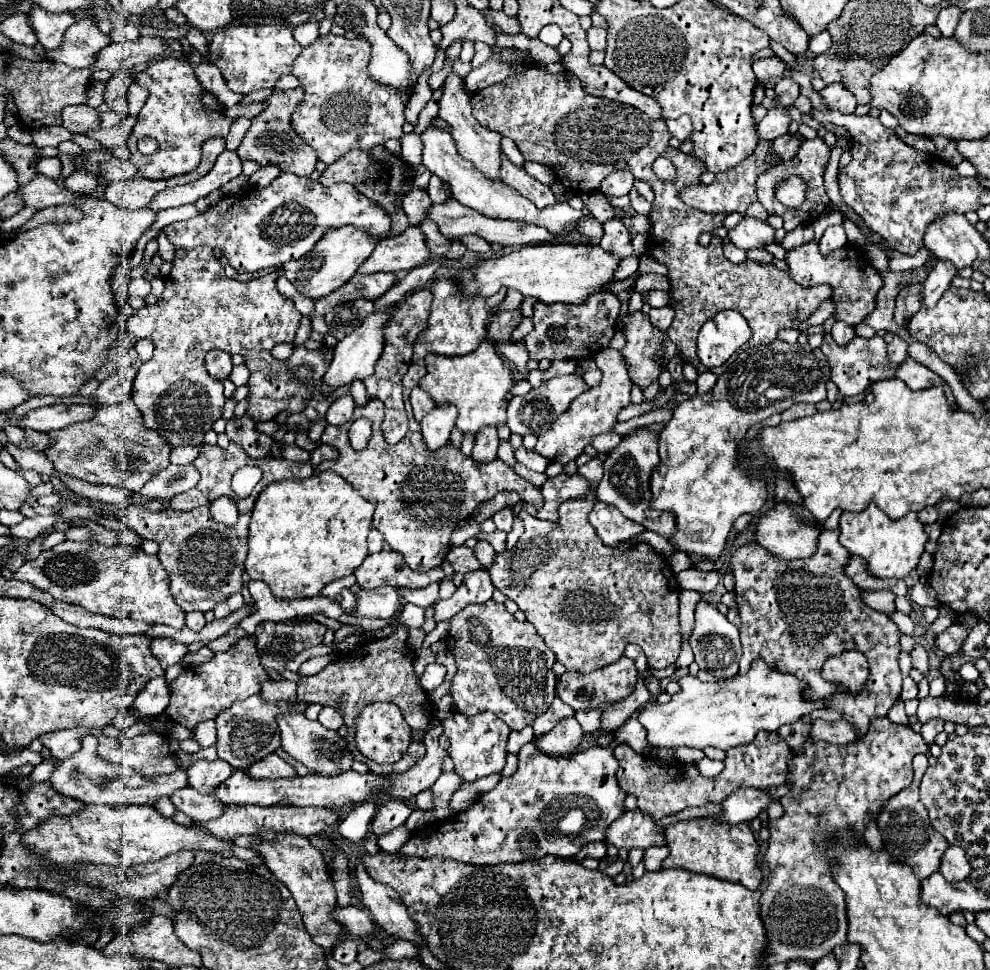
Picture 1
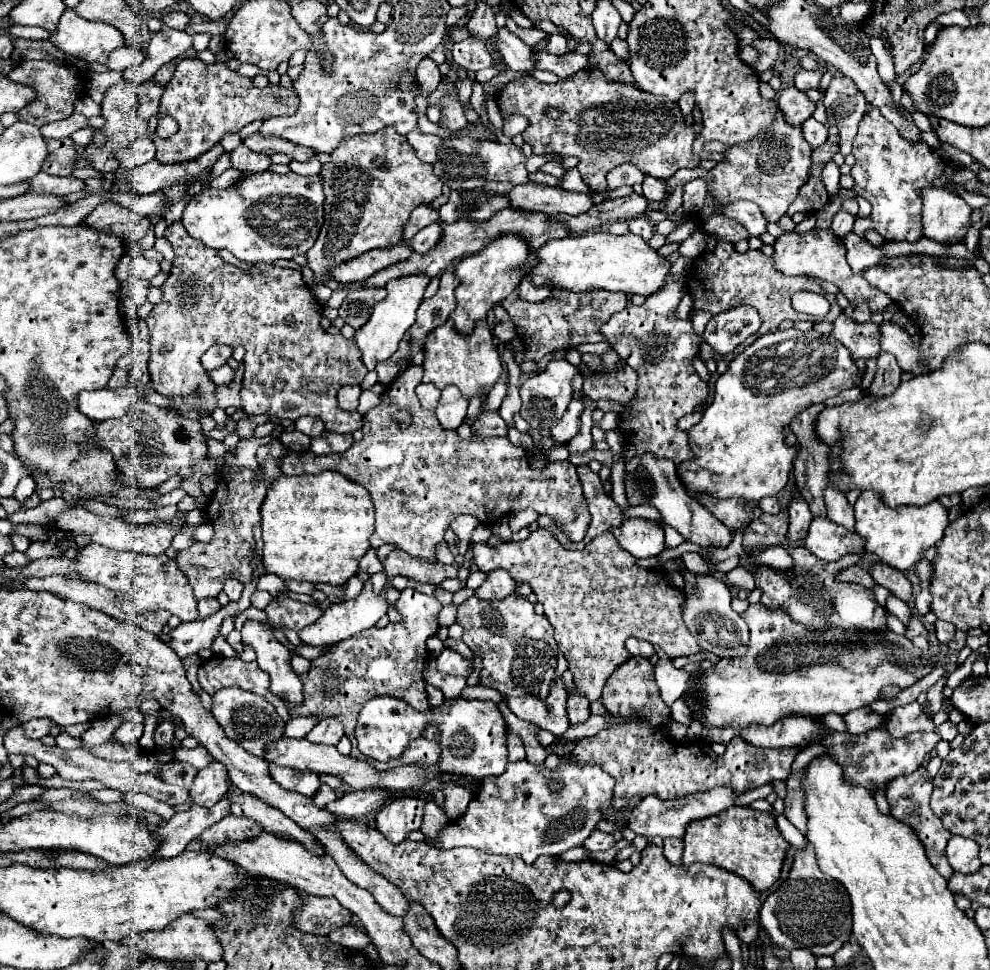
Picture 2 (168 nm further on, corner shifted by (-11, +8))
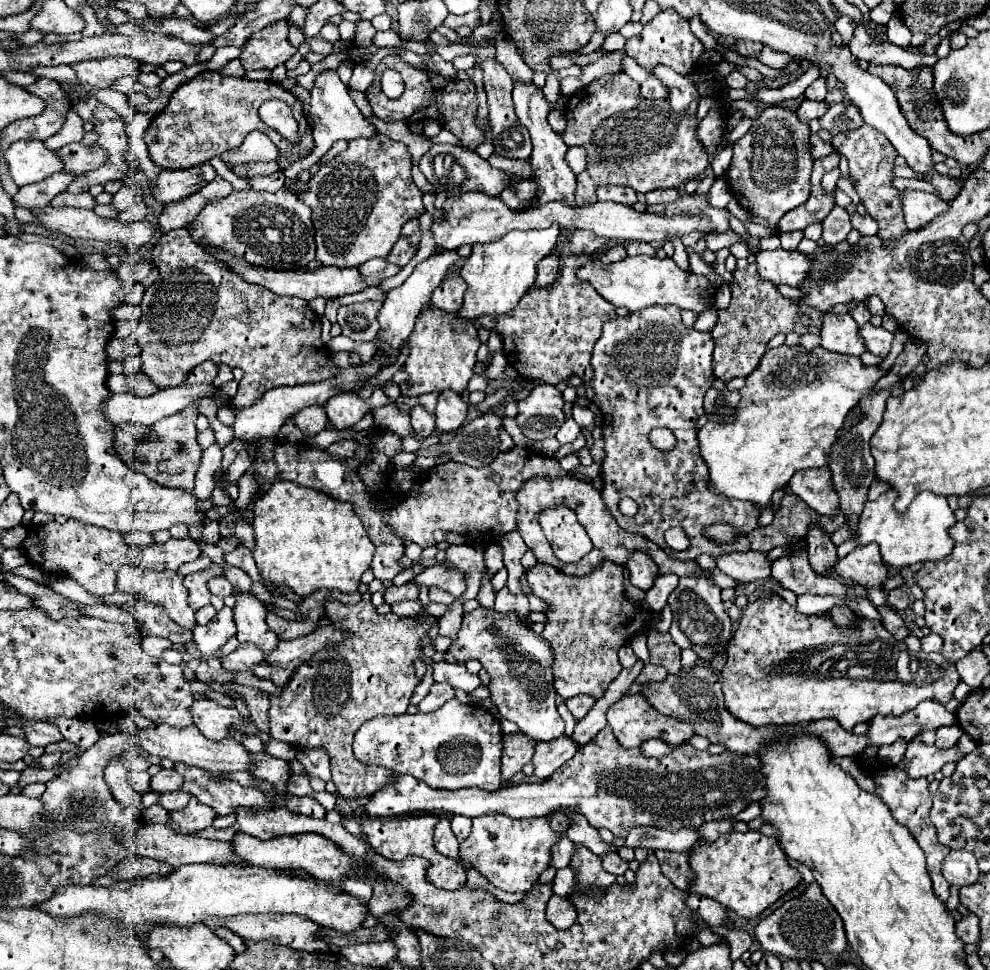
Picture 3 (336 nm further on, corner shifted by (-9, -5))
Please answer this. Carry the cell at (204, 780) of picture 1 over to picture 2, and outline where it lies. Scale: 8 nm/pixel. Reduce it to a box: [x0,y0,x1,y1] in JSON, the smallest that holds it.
[189,761,227,807]

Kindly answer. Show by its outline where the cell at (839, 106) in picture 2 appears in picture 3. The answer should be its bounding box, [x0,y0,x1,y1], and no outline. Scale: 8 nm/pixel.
[819,100,863,136]

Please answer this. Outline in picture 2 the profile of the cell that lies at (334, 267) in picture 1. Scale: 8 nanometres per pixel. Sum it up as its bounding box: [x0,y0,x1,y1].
[307,127,443,283]

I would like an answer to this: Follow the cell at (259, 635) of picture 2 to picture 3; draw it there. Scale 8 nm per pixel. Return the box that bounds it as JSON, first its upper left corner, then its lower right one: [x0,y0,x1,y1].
[233,590,279,658]

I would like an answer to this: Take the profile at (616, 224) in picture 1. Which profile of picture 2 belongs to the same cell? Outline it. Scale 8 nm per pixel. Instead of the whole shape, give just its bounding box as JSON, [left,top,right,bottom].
[629,217,653,239]

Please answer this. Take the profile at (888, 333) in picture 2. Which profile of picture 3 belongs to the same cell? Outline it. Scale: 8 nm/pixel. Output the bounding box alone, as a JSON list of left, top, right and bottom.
[859,324,893,358]

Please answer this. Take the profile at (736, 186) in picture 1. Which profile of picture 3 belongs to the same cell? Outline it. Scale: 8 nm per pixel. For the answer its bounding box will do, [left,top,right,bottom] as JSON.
[725,106,813,234]

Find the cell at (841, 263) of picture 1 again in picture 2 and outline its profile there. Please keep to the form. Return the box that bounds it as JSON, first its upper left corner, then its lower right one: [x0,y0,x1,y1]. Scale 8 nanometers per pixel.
[773,229,891,311]

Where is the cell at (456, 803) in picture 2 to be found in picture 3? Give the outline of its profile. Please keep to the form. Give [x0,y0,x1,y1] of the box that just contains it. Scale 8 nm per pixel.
[451,816,471,842]

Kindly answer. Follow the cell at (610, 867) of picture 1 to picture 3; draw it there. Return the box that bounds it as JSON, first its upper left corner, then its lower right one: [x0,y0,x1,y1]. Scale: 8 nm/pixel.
[601,852,629,876]

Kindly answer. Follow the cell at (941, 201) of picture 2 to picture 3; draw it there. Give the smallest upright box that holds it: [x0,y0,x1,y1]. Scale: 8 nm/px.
[901,190,949,230]

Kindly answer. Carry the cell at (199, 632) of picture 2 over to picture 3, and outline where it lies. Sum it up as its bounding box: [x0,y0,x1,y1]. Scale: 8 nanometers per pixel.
[193,606,235,658]

